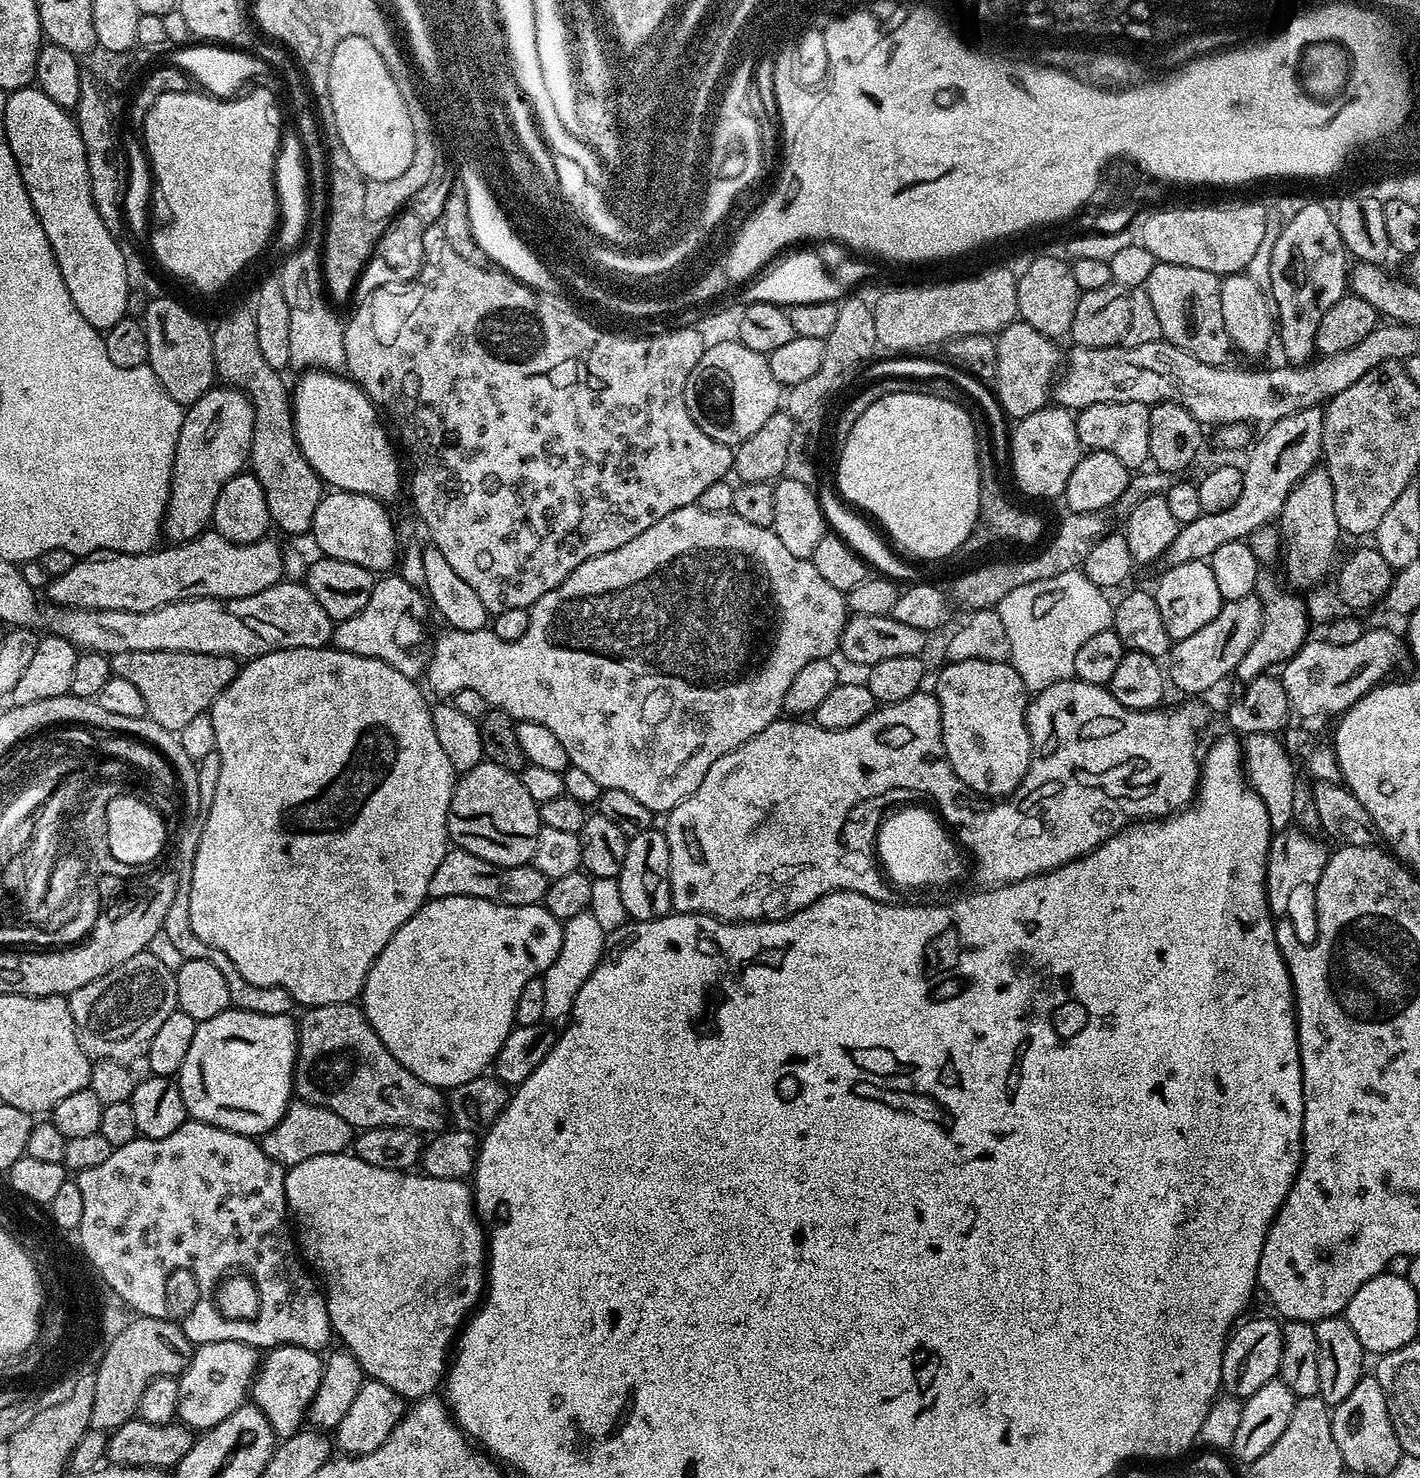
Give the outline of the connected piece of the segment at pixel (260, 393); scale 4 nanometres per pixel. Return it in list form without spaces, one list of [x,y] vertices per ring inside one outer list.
[[[240,308],[229,316],[221,318],[212,328],[212,345],[214,346],[214,366],[217,377],[225,385],[234,387],[239,392],[245,392],[254,406],[254,438],[252,439],[252,454],[250,471],[258,478],[262,490],[266,494],[266,506],[270,510],[270,518],[275,527],[289,532],[292,536],[311,533],[314,522],[314,510],[318,510],[318,502],[326,495],[326,485],[320,475],[306,462],[302,450],[296,441],[296,427],[292,421],[292,397],[290,388],[284,385],[284,380],[277,369],[262,358],[262,349],[258,347],[258,326],[254,322],[252,308]]]

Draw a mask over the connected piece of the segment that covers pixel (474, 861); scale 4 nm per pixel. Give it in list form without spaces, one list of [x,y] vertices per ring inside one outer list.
[[[450,850],[442,858],[438,870],[434,870],[434,878],[430,878],[428,895],[434,900],[469,896],[493,900],[495,904],[506,906],[530,906],[543,901],[549,883],[548,877],[543,876],[532,864],[523,864],[517,868],[503,868],[494,866],[469,852]]]

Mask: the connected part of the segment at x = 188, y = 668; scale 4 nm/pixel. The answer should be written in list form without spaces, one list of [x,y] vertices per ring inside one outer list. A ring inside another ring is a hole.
[[[134,650],[117,652],[111,661],[113,673],[126,678],[126,682],[130,682],[142,694],[148,719],[177,734],[192,718],[203,716],[211,709],[218,694],[230,686],[238,671],[237,661],[233,657],[189,652]]]

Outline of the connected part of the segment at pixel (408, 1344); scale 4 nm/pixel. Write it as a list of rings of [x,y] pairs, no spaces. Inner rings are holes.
[[[347,1151],[338,1154],[322,1154],[318,1158],[306,1158],[306,1162],[298,1162],[291,1165],[284,1173],[284,1189],[286,1190],[286,1202],[291,1219],[294,1221],[294,1236],[298,1241],[299,1251],[302,1253],[303,1259],[307,1261],[313,1269],[314,1267],[320,1271],[319,1279],[322,1281],[323,1291],[326,1293],[328,1301],[328,1317],[330,1318],[330,1326],[337,1341],[341,1340],[343,1347],[354,1354],[354,1358],[358,1358],[358,1362],[362,1366],[365,1377],[369,1380],[377,1380],[386,1386],[390,1386],[390,1390],[394,1390],[398,1395],[403,1396],[405,1401],[415,1402],[423,1396],[431,1396],[437,1391],[436,1387],[441,1387],[442,1381],[445,1379],[446,1373],[450,1367],[450,1353],[453,1351],[454,1345],[457,1343],[458,1337],[468,1319],[473,1312],[476,1311],[481,1303],[482,1297],[486,1292],[486,1261],[488,1258],[488,1249],[486,1247],[486,1229],[480,1222],[480,1217],[476,1214],[476,1202],[474,1192],[471,1187],[463,1180],[447,1180],[446,1178],[430,1178],[423,1174],[409,1174],[408,1172],[395,1172],[394,1170],[382,1170],[378,1166],[370,1166],[366,1162],[362,1162],[354,1154]]]

